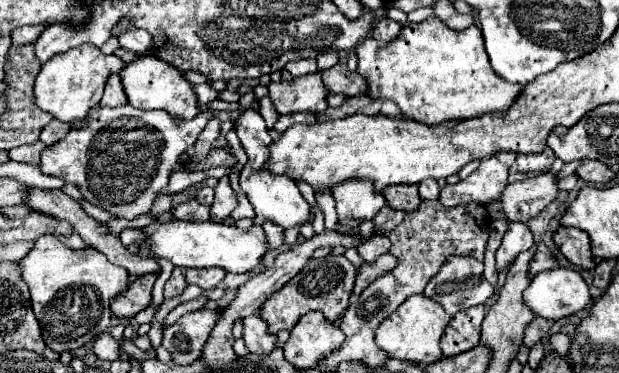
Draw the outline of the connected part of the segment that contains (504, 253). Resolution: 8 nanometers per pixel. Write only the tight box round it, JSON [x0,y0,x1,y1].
[496,222,534,272]

